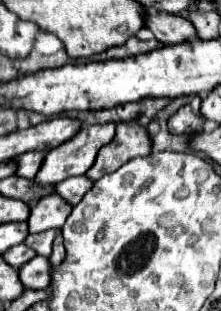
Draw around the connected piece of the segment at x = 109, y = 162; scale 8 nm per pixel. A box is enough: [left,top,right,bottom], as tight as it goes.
[86,122,152,182]

